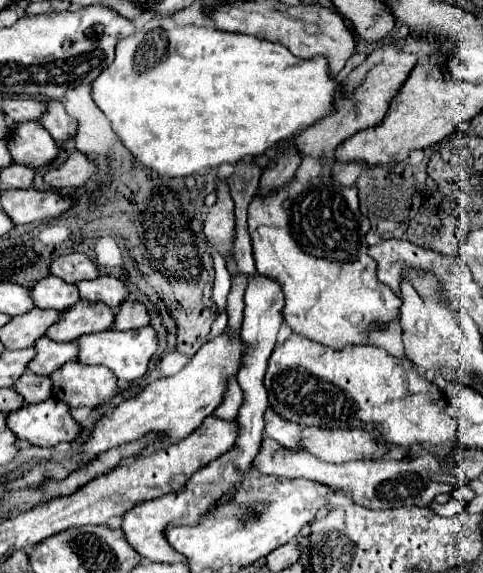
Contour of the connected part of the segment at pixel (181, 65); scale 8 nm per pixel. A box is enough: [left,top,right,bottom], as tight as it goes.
[91,16,337,176]

